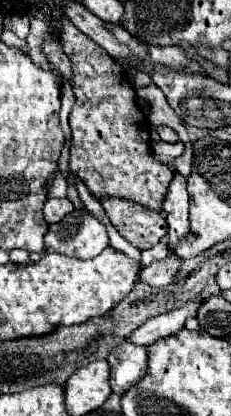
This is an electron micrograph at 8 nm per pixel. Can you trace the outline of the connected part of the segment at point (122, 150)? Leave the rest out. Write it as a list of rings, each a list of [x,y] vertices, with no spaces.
[[[66,19],[60,43],[64,53],[72,59],[74,75],[70,85],[76,95],[76,105],[70,111],[70,171],[96,199],[120,197],[160,213],[176,171],[150,153],[150,121],[138,107],[134,87],[126,73],[114,65],[112,57],[100,45]]]

